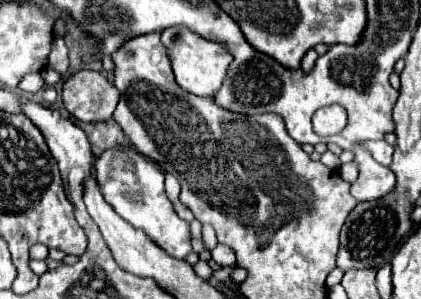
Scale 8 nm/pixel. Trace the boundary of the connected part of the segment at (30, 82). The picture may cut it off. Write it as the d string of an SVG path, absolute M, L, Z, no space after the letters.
M40 72L25 75L19 83L19 88L30 93L36 93L44 88L44 80Z

